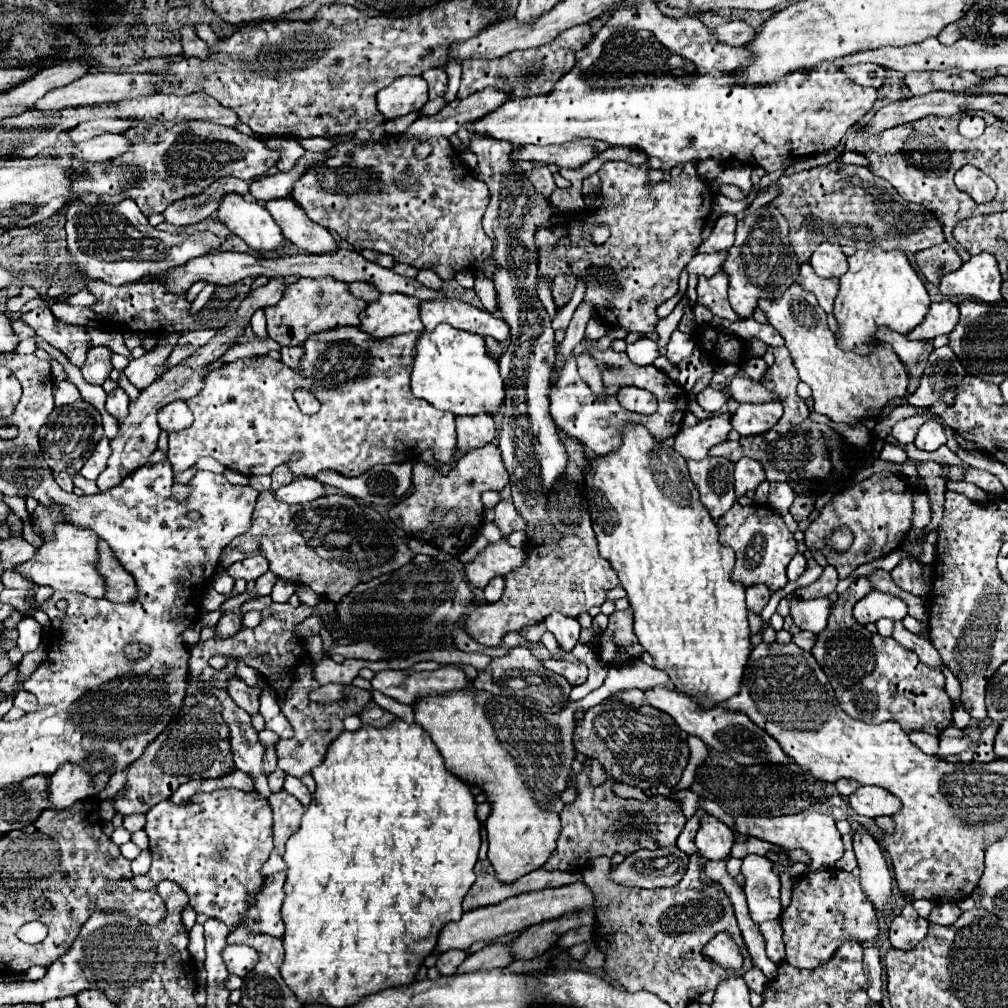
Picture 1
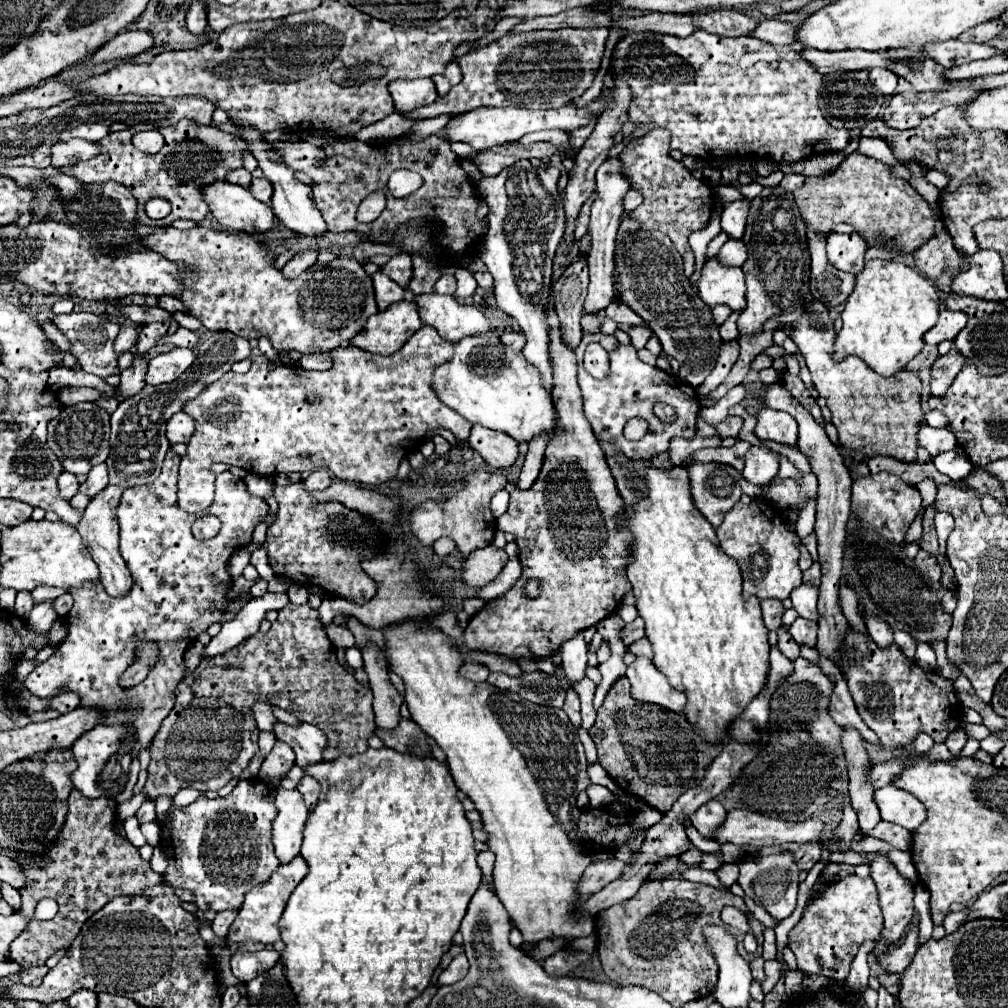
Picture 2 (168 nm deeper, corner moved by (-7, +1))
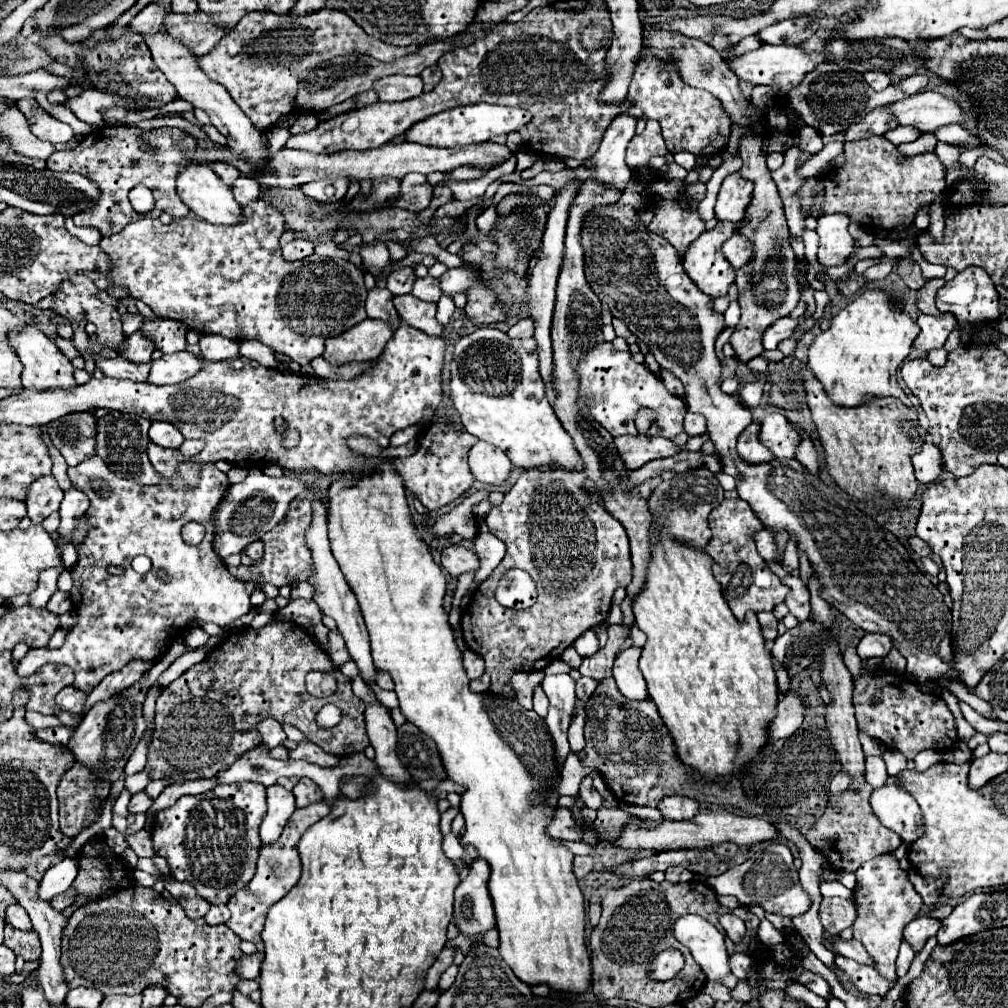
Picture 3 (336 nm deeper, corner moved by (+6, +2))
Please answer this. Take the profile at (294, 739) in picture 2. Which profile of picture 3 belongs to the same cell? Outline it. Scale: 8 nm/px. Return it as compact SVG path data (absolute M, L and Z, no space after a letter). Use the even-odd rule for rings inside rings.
M301 741L297 745L297 749L289 751L289 755L293 759L303 759L303 761L315 763L319 767L337 767L339 765L339 757L337 755L331 755L331 753L323 751L321 747L317 747L315 743L309 743L309 741Z

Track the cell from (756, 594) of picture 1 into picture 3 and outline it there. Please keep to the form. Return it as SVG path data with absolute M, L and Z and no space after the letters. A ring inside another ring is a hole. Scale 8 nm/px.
M763 611L763 613L757 615L757 619L759 619L759 623L761 623L763 637L765 637L767 641L775 641L775 637L777 637L777 619L775 619L775 615Z

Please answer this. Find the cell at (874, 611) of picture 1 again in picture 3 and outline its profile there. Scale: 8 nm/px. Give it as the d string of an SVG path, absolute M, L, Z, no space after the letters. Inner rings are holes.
M867 633L859 645L857 645L857 655L861 659L873 659L873 657L887 657L889 651L891 651L893 643L887 635L881 635L881 633Z

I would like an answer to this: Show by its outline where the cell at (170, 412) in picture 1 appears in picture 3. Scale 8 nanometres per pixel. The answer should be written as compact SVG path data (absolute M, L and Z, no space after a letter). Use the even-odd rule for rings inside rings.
M163 421L151 423L149 439L151 439L155 445L167 447L167 449L179 449L179 445L185 441L179 429L175 429L171 423L163 423Z

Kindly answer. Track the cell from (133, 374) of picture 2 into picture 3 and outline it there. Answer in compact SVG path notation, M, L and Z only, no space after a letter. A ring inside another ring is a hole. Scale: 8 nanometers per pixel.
M139 329L127 337L127 349L123 357L131 359L133 363L147 363L151 361L153 351L155 351L155 343Z

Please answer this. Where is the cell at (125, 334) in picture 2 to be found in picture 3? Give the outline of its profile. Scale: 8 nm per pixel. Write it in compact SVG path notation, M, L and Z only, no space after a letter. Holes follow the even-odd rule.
M125 313L125 315L123 315L123 331L125 331L125 335L131 335L131 333L135 333L137 329L141 329L143 321L145 321L145 319L143 319L141 313L135 313L135 315Z

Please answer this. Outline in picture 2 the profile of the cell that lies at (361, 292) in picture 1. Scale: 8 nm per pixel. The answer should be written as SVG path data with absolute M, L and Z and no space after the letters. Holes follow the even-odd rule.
M374 272L372 274L372 284L374 284L374 294L376 294L376 304L378 310L388 308L396 300L404 300L404 288L400 288L396 282L392 282L384 272Z

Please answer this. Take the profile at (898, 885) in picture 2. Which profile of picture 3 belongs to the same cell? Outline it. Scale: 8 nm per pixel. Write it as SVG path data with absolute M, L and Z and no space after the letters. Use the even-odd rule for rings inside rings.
M879 855L871 861L865 861L855 871L855 875L857 887L853 891L853 899L857 905L857 919L853 923L853 937L863 943L875 963L873 967L893 983L897 979L895 959L903 941L903 929L911 919L919 915L923 899L911 885L907 871L899 867L899 861L893 855Z

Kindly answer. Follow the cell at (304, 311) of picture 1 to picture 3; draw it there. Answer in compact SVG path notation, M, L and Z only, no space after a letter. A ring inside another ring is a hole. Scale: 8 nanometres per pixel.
M257 199L243 207L243 219L229 227L219 227L197 217L173 219L169 225L161 223L161 219L145 217L115 235L103 237L99 247L113 263L111 281L149 305L159 317L181 321L197 333L215 333L233 341L255 339L275 353L283 353L291 357L291 361L307 365L315 357L321 357L325 339L351 329L367 317L367 289L363 285L363 273L345 259L319 263L319 257L311 255L303 261L285 261L281 249L275 247L275 237L283 233L283 221L279 209Z

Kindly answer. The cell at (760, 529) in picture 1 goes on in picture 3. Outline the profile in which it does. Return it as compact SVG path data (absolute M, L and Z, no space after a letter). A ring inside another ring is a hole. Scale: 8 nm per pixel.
M725 499L717 509L711 511L709 527L713 531L713 537L707 543L705 553L713 559L713 575L719 581L723 597L729 603L733 615L743 621L747 611L773 611L779 603L783 603L789 589L779 581L777 575L771 573L763 557L755 549L751 533L759 531L761 523L749 509L749 505L743 499Z

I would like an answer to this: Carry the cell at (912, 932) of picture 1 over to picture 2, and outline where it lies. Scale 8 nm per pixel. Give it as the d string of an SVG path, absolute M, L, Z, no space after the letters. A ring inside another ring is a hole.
M912 924L908 934L904 936L904 942L888 954L880 954L878 960L888 972L902 972L910 964L916 950L918 950L918 926Z

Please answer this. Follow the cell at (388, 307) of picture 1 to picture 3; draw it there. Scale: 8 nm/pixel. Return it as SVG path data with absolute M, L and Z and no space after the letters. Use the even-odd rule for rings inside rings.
M365 319L363 323L351 327L343 335L327 339L323 359L331 365L345 365L353 361L373 361L377 359L387 341L393 337L393 329L385 321Z

